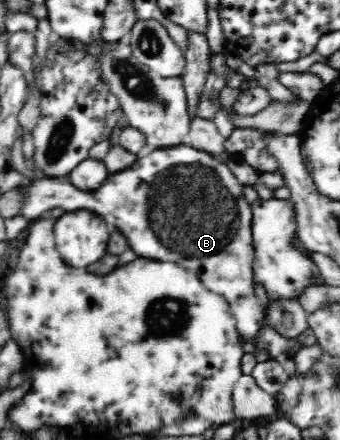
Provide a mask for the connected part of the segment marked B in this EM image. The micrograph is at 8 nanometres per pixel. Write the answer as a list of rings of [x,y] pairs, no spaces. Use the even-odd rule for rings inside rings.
[[[183,143],[181,145],[175,145],[175,147],[163,147],[152,150],[145,155],[138,157],[128,168],[121,170],[120,172],[111,175],[103,187],[95,189],[93,193],[89,191],[79,191],[77,187],[73,187],[71,183],[65,183],[65,181],[59,181],[59,177],[44,177],[36,179],[27,185],[25,185],[24,198],[22,201],[22,207],[19,214],[24,216],[24,218],[33,222],[34,220],[40,219],[41,213],[44,211],[49,211],[49,209],[61,208],[65,211],[73,212],[77,209],[89,209],[93,213],[99,213],[102,219],[105,219],[105,222],[114,231],[121,231],[125,234],[127,238],[128,245],[131,247],[138,257],[148,257],[149,259],[157,259],[157,261],[173,261],[173,263],[189,263],[191,271],[195,271],[199,275],[199,279],[205,283],[205,287],[213,293],[219,293],[223,296],[223,299],[227,299],[227,303],[233,309],[233,316],[236,322],[237,332],[240,334],[240,341],[245,343],[252,339],[260,329],[260,326],[264,323],[264,308],[261,307],[261,304],[257,302],[257,298],[254,292],[254,251],[253,251],[253,240],[251,233],[251,204],[247,202],[244,196],[244,185],[239,183],[235,174],[229,169],[225,163],[221,162],[221,158],[210,153],[199,151],[194,147]]]

